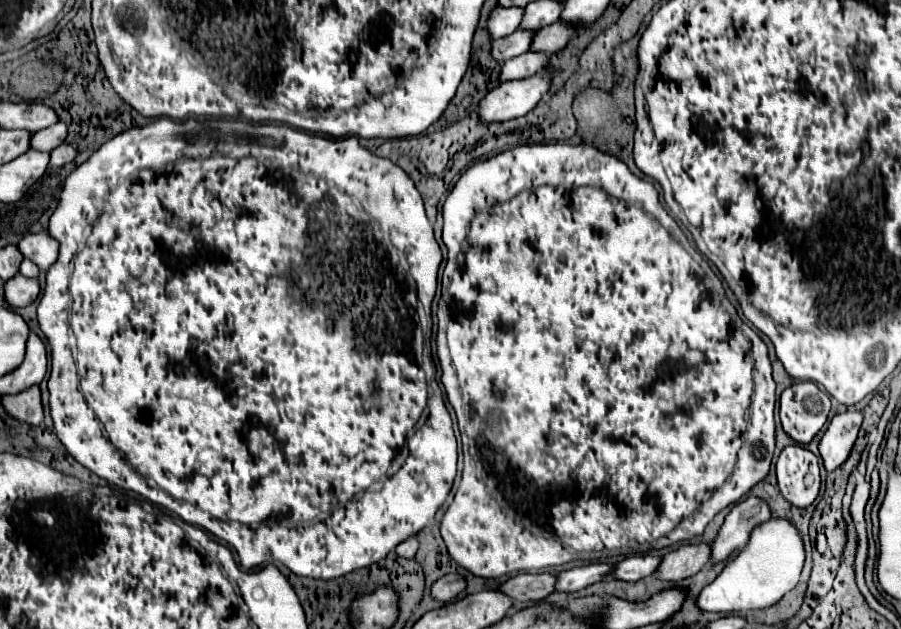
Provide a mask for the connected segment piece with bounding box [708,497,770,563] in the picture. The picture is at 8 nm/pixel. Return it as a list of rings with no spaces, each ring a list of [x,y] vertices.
[[[748,497],[746,501],[736,503],[712,543],[712,555],[708,563],[726,561],[734,549],[746,547],[746,543],[750,541],[750,531],[768,519],[770,509],[762,499]]]

